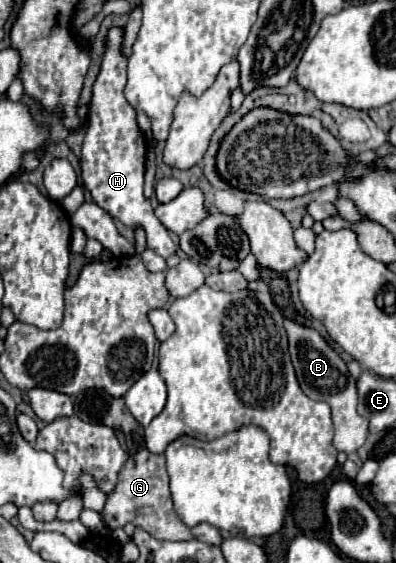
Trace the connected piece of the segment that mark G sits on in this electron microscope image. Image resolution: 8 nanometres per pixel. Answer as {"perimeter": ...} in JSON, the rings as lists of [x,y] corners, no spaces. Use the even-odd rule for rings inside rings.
{"perimeter":[[[147,448],[133,454],[121,468],[117,486],[107,496],[107,502],[103,508],[103,518],[105,518],[107,526],[113,530],[123,528],[127,522],[131,522],[131,524],[147,530],[157,540],[201,540],[201,542],[207,542],[213,546],[221,546],[221,538],[223,538],[221,532],[211,524],[199,524],[195,528],[189,528],[177,518],[177,514],[173,510],[173,502],[171,502],[169,478],[165,472],[165,456],[153,454]]]}

